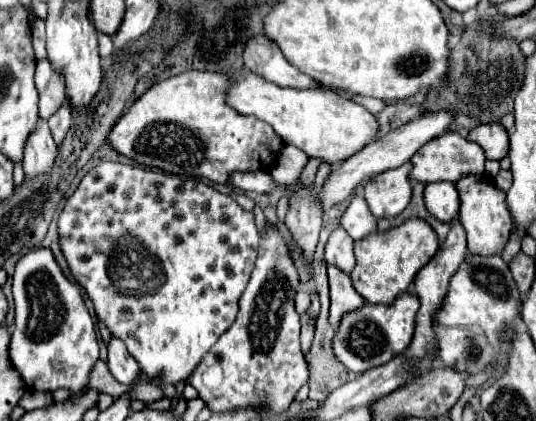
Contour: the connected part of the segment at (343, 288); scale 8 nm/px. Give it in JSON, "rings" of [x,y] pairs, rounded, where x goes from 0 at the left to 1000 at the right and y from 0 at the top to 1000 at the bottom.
{"rings":[[[610,632],[610,646],[614,646],[614,689],[618,689],[614,770],[621,779],[629,779],[640,746],[647,746],[655,736],[666,736],[681,713],[666,698],[651,656],[640,641],[632,641],[625,632]]]}

